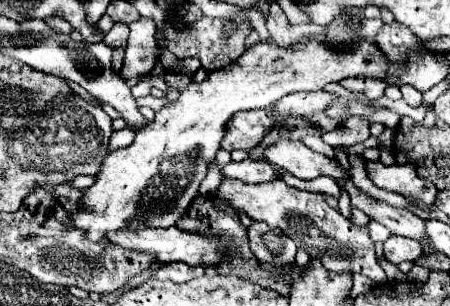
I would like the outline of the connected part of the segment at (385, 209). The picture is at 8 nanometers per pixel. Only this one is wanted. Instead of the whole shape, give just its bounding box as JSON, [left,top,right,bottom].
[347,181,433,255]

